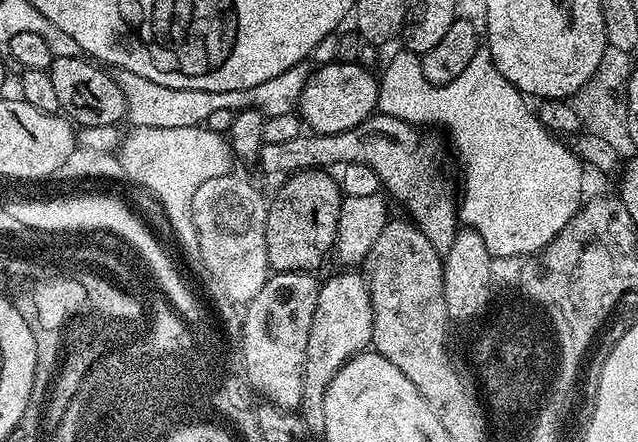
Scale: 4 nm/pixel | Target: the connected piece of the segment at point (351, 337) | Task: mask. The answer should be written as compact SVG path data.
M339 269L336 275L325 278L319 284L319 296L317 297L317 309L313 309L313 325L309 325L309 345L307 346L306 360L306 392L301 408L305 416L307 426L314 423L314 410L323 406L323 398L327 392L327 386L333 381L333 377L342 367L354 357L361 355L372 346L373 337L373 305L371 304L371 290L367 287L366 278L355 269Z

